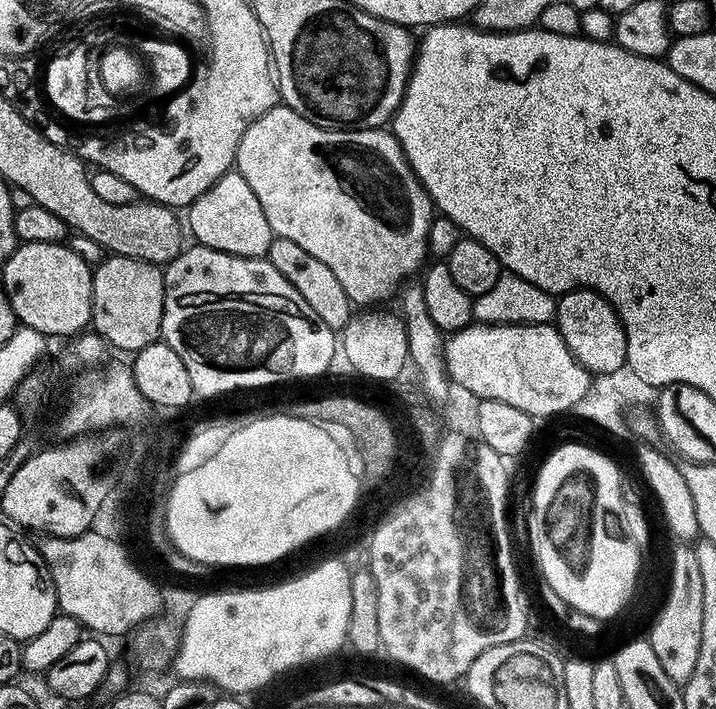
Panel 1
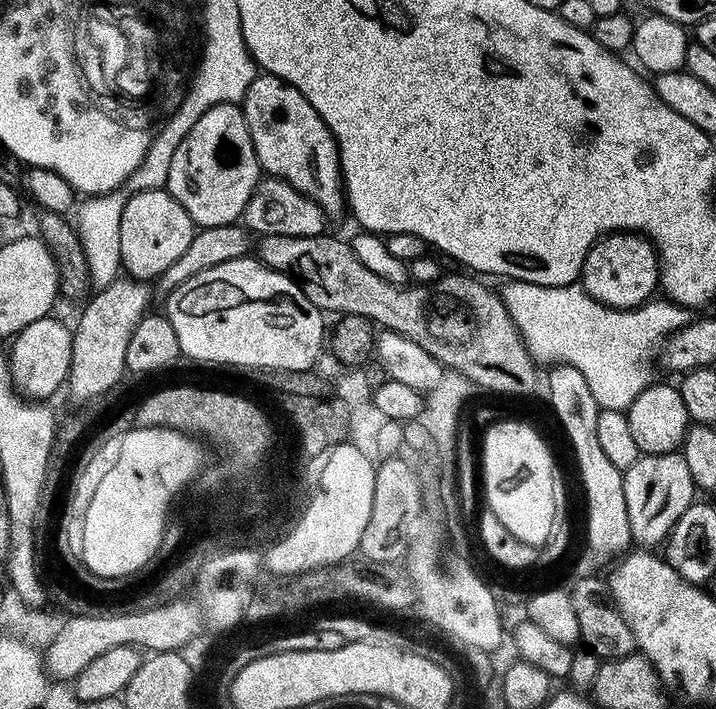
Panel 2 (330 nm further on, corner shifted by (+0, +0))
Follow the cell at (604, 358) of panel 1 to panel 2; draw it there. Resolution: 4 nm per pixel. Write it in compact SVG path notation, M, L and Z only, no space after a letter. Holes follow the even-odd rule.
M634 232L603 236L586 254L579 283L598 302L611 308L637 308L657 295L660 257L651 240Z

